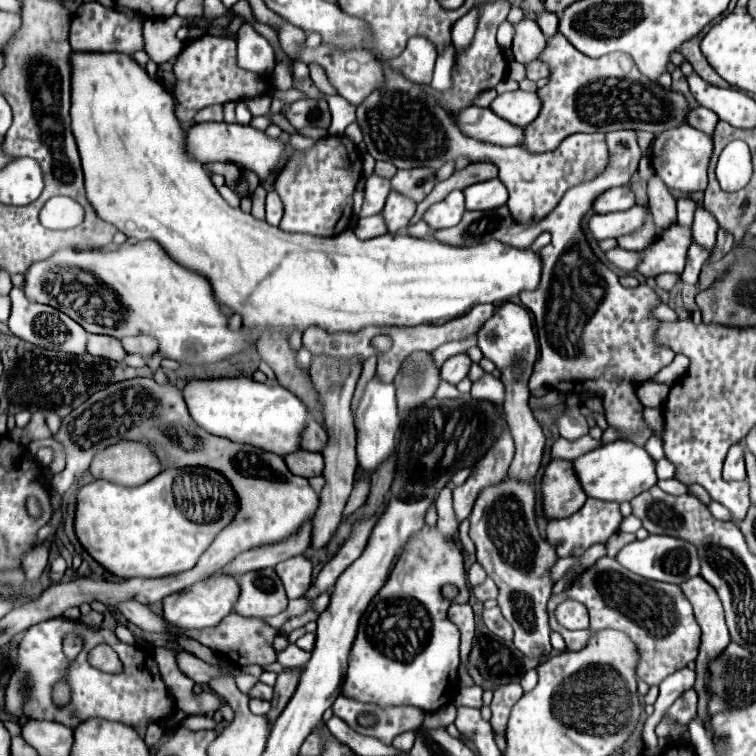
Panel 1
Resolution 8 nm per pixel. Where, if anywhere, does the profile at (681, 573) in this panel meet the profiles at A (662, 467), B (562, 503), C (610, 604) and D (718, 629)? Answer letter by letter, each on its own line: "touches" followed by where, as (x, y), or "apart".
A: apart
B: apart
C: touches (642, 576)
D: touches (690, 578)

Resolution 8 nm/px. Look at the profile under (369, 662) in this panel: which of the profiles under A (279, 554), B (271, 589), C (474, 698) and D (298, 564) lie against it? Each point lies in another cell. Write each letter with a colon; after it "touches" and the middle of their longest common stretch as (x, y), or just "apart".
A: apart
B: apart
C: touches (455, 694)
D: apart

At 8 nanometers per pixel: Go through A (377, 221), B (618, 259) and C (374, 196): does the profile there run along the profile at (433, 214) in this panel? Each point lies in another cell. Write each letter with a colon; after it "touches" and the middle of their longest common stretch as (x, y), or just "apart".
A: apart
B: apart
C: apart

